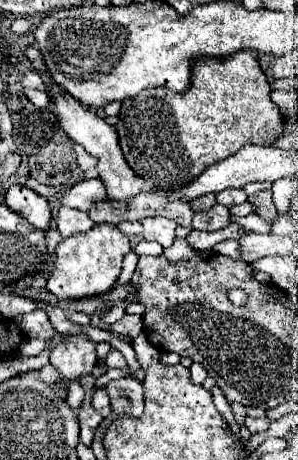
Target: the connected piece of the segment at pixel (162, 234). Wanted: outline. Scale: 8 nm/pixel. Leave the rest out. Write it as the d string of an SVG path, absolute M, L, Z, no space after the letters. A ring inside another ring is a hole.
M144 218L142 226L144 226L144 232L142 232L144 240L156 240L162 244L162 248L172 246L176 222L168 218Z

